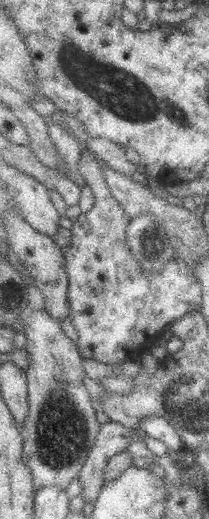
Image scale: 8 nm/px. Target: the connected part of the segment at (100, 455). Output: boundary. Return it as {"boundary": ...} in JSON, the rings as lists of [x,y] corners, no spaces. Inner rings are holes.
{"boundary":[[[111,420],[103,424],[97,444],[92,448],[89,460],[79,475],[85,501],[96,503],[100,498],[106,485],[106,468],[110,460],[128,451],[135,440],[145,440],[147,436],[147,431],[142,427],[131,428]]]}

